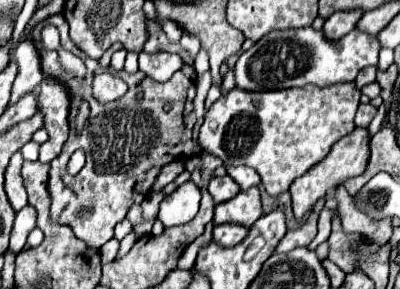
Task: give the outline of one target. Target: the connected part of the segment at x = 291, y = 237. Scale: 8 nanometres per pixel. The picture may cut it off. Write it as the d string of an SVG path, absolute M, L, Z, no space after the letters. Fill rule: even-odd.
M325 199L317 201L315 211L309 215L309 219L303 223L303 227L299 227L295 231L287 231L283 241L279 241L279 245L275 247L275 253L287 253L295 247L307 247L313 241L313 237L317 235L317 217L319 217L319 211L323 209L323 203L325 203Z

